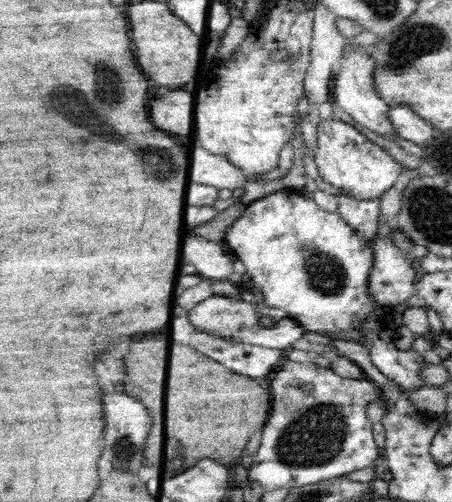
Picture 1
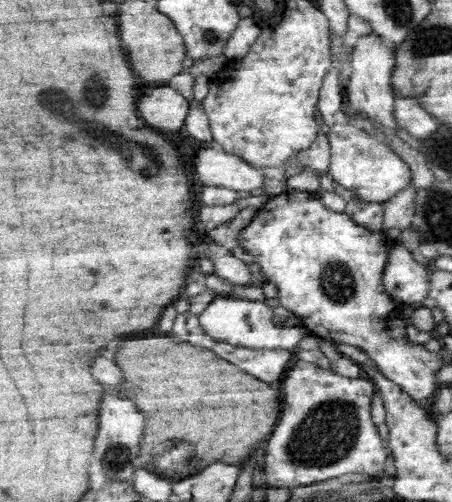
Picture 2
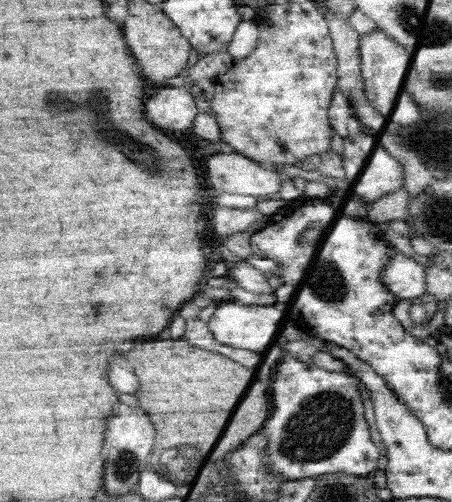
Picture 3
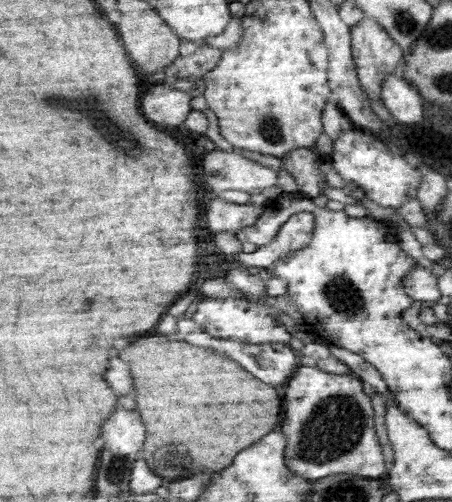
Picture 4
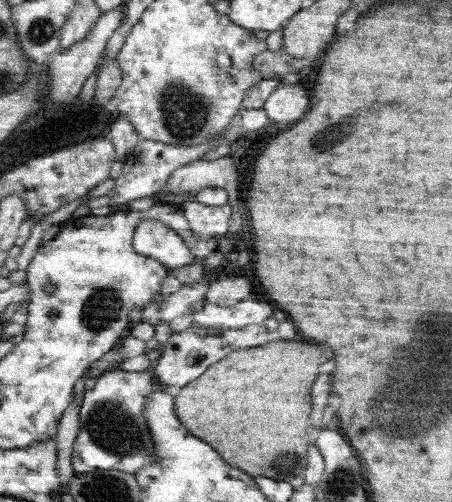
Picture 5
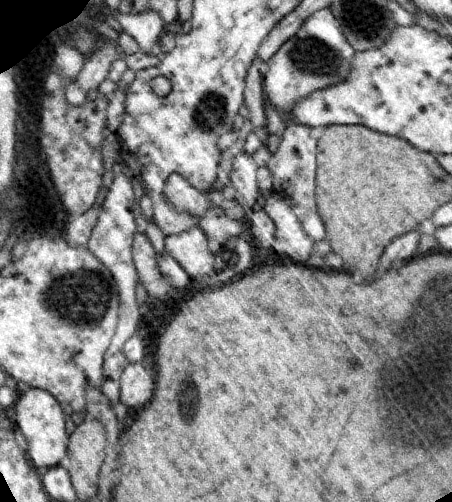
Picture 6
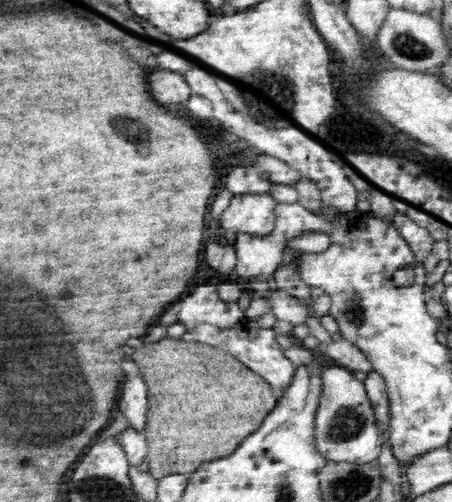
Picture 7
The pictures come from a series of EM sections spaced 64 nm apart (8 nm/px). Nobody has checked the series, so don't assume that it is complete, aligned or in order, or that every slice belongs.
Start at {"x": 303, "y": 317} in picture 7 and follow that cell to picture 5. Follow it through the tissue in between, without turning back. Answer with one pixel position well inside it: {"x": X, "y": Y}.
{"x": 174, "y": 305}

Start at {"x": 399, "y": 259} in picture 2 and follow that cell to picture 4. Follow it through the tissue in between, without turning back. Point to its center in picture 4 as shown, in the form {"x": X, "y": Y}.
{"x": 425, "y": 287}

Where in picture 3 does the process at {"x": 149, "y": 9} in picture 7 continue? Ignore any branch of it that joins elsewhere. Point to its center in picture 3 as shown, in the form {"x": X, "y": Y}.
{"x": 207, "y": 15}

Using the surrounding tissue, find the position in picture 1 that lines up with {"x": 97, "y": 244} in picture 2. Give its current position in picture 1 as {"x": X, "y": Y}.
{"x": 111, "y": 246}

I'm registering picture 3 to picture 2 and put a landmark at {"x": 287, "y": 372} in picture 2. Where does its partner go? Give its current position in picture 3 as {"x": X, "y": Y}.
{"x": 274, "y": 366}

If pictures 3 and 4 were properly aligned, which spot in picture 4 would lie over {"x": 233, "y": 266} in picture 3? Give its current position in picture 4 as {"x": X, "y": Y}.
{"x": 222, "y": 261}

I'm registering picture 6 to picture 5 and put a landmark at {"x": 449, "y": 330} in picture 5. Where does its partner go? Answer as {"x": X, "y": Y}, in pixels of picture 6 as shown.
{"x": 415, "y": 395}

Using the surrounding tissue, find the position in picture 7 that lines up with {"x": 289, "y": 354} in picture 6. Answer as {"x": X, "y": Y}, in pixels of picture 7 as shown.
{"x": 110, "y": 240}

